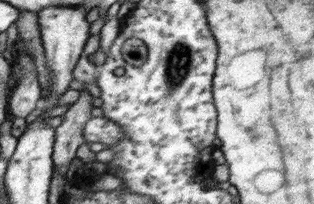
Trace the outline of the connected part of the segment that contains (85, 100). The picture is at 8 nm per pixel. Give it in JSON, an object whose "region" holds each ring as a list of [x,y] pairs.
{"region":[[[81,90],[80,99],[64,114],[65,119],[63,123],[57,128],[57,147],[55,151],[55,160],[57,172],[61,173],[61,176],[66,177],[69,174],[69,168],[73,164],[73,160],[77,158],[77,152],[83,144],[87,143],[85,138],[85,125],[89,123],[89,120],[93,119],[93,96],[86,90]]]}

